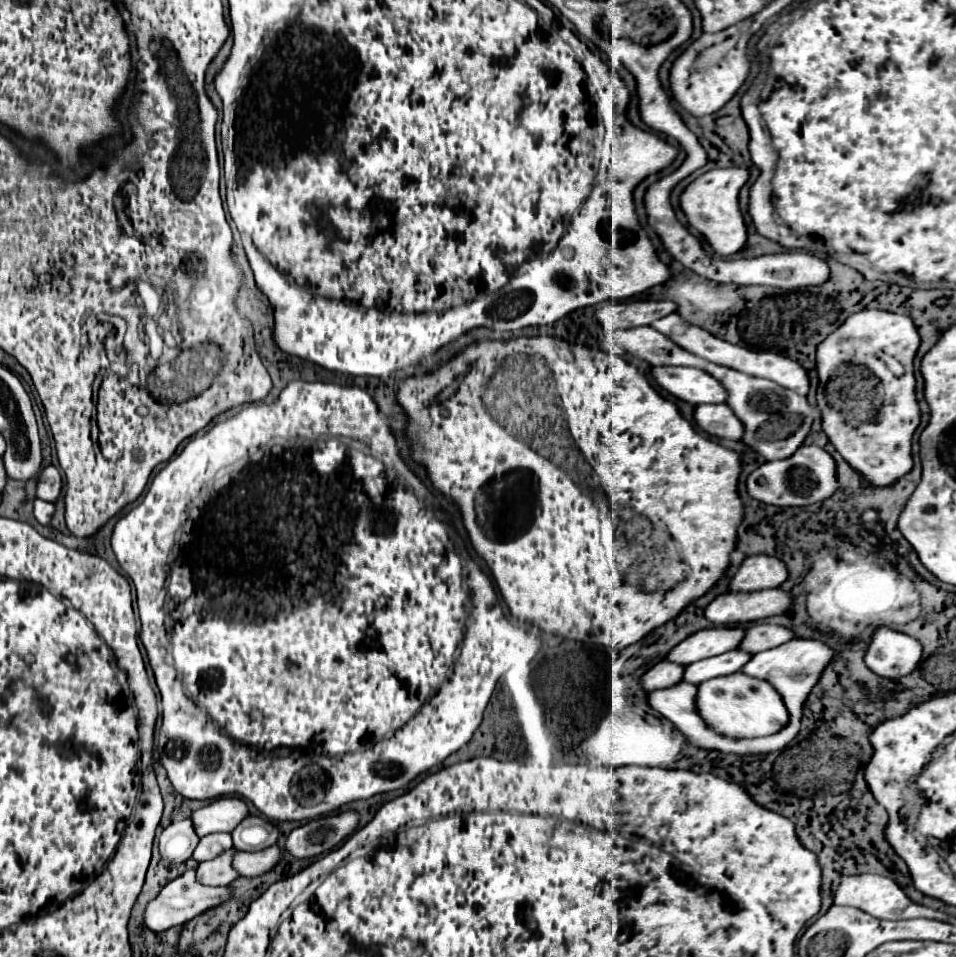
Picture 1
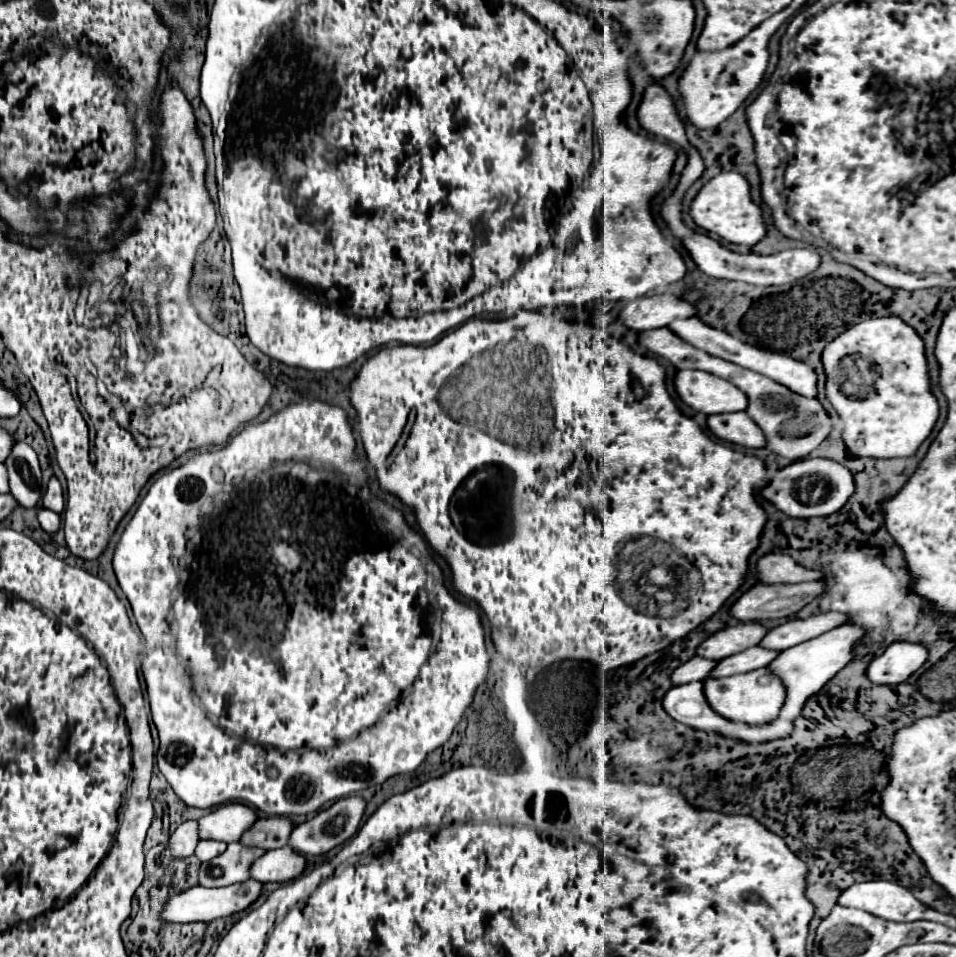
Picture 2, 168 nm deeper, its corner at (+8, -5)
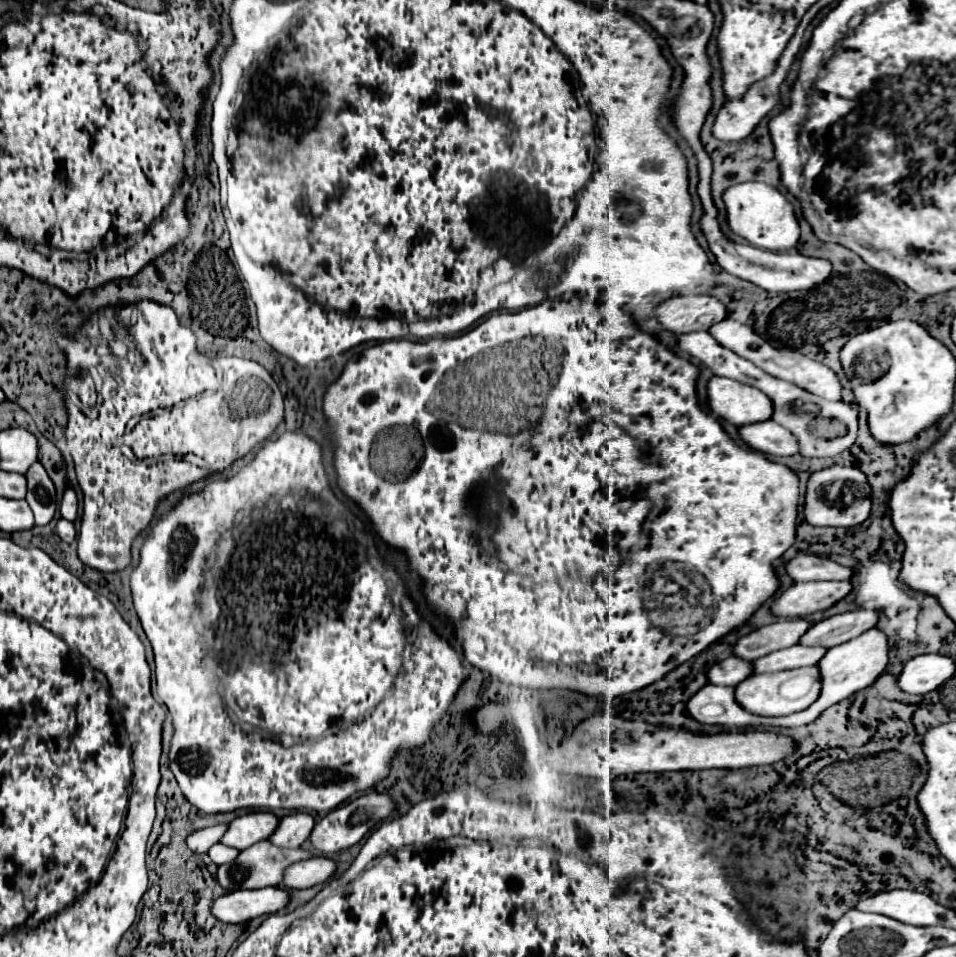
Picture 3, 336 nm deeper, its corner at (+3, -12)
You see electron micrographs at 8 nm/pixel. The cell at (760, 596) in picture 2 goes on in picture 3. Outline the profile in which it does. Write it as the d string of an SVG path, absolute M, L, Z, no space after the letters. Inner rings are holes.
M803 582L791 586L773 604L773 612L783 618L801 618L827 610L851 592L851 582Z

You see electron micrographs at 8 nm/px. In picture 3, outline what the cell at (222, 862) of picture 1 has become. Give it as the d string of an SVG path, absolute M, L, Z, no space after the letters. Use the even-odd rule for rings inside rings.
M263 840L263 842L257 842L251 848L243 850L237 856L237 860L219 866L217 880L223 888L229 888L229 890L241 890L241 888L253 890L253 888L265 888L265 886L281 886L285 868L295 862L307 860L307 858L313 858L313 854L305 848L277 848L269 840Z

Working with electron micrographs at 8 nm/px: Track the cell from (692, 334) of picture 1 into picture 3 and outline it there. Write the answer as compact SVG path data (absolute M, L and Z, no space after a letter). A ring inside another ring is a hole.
M731 318L715 324L709 328L709 332L719 340L719 344L727 346L729 350L737 352L739 356L743 358L749 358L751 362L755 362L759 368L763 368L765 372L777 376L777 378L783 378L787 382L793 382L797 386L801 386L803 390L809 390L811 394L817 394L821 398L827 398L827 400L841 400L841 394L843 394L843 386L839 382L839 376L825 364L821 362L815 362L803 354L799 354L797 350L793 348L775 347L765 338L761 338L759 334L755 334L755 330L751 330L751 326L747 324L741 324L741 322L735 322Z

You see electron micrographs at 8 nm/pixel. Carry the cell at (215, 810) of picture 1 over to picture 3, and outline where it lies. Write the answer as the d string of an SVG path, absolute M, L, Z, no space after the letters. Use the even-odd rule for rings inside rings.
M251 812L235 818L229 824L227 834L221 838L223 844L237 850L245 850L259 840L267 840L279 826L279 818L271 812Z

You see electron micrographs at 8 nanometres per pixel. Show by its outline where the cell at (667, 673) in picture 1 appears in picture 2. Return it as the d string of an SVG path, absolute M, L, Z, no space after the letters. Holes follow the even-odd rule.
M692 657L690 661L682 663L680 667L676 667L670 673L670 681L672 681L672 685L684 685L684 683L690 683L690 681L704 681L714 665L716 665L716 661Z

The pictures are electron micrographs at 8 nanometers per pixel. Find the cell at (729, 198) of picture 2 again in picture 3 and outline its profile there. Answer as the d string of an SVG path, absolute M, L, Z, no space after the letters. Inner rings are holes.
M763 182L735 184L725 190L723 200L727 206L727 220L729 220L731 230L735 234L743 236L753 246L783 252L783 250L793 248L799 242L801 228L799 228L799 220L795 216L795 208L787 200L787 196L781 194L777 188L763 184Z

